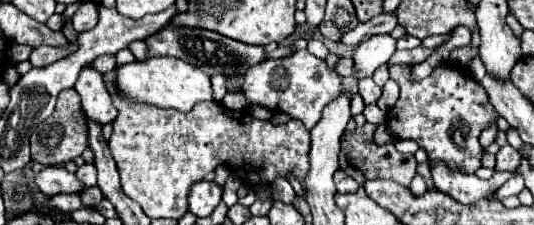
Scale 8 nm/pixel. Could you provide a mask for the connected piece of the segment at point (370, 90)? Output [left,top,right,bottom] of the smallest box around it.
[358,78,382,104]

